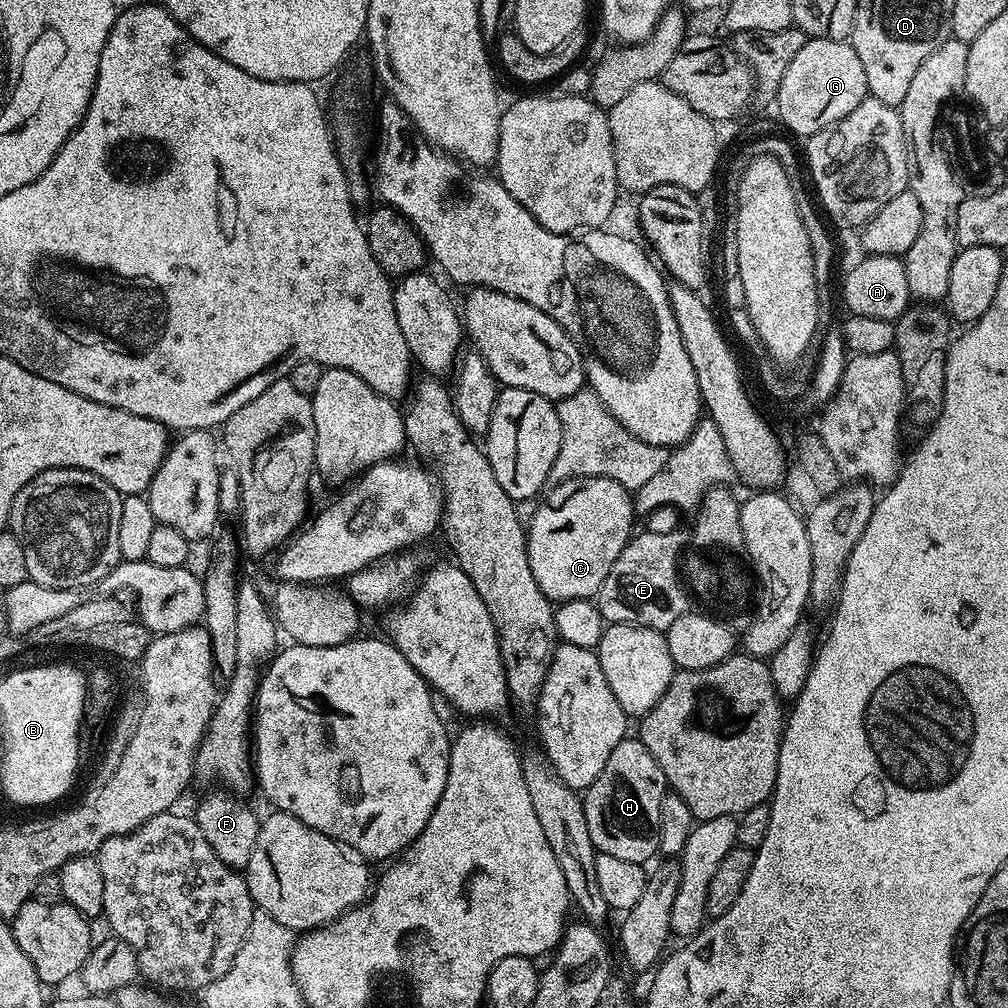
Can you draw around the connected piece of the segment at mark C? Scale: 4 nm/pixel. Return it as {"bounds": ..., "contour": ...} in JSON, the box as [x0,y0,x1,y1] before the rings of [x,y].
{"bounds":[526,476,634,602],"contour":[[[574,476],[549,487],[540,502],[532,521],[526,524],[534,582],[553,602],[595,597],[606,582],[606,574],[610,574],[610,566],[634,535],[633,497],[610,478]]]}

